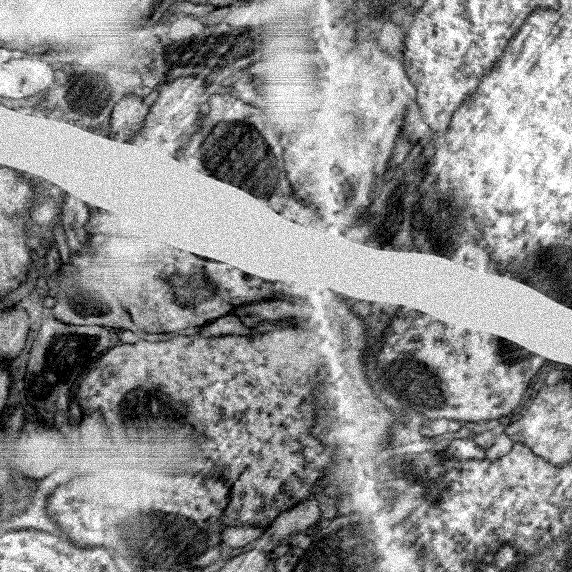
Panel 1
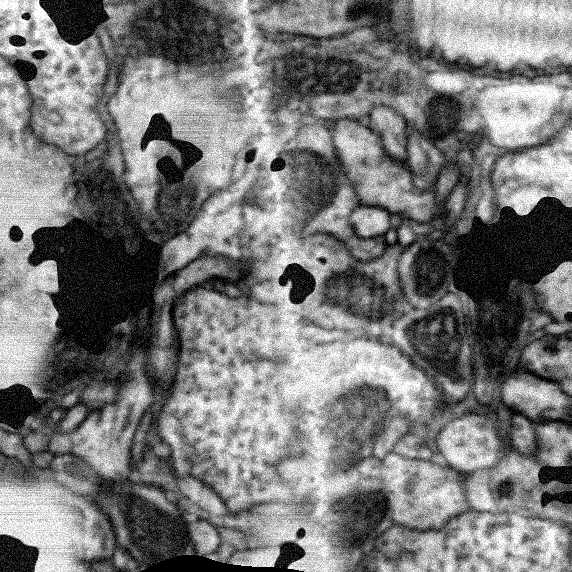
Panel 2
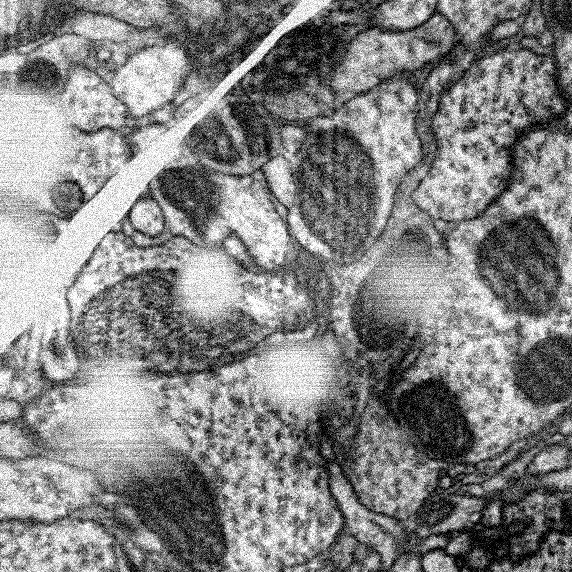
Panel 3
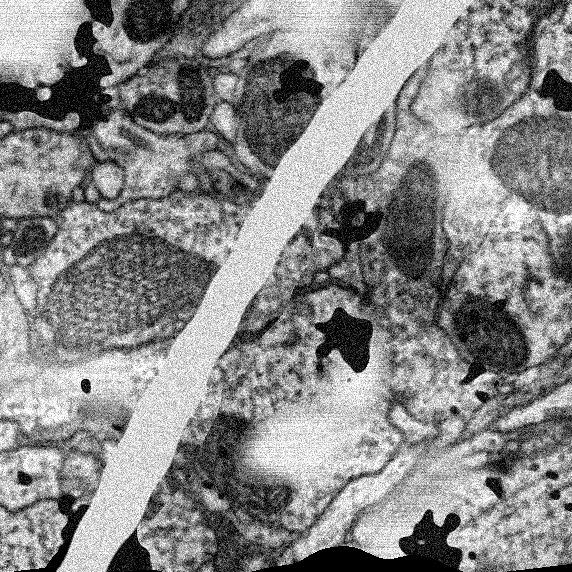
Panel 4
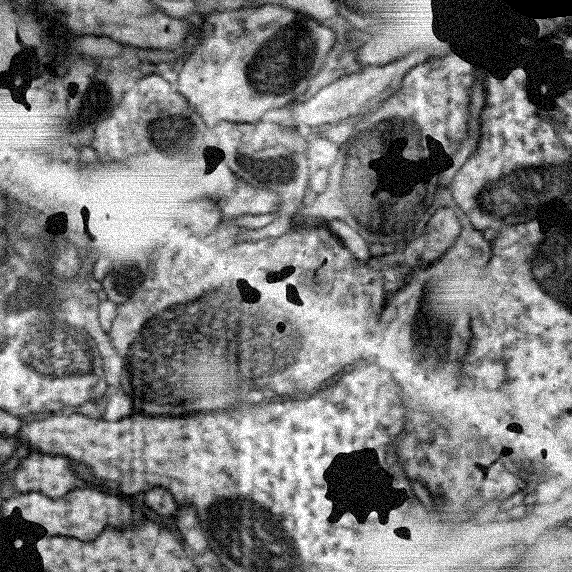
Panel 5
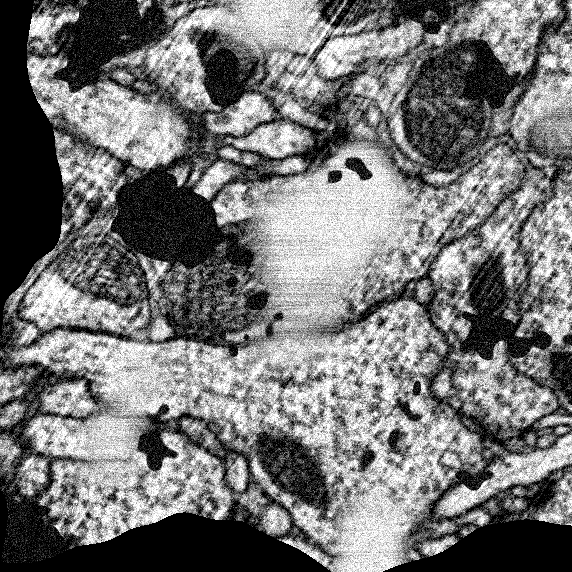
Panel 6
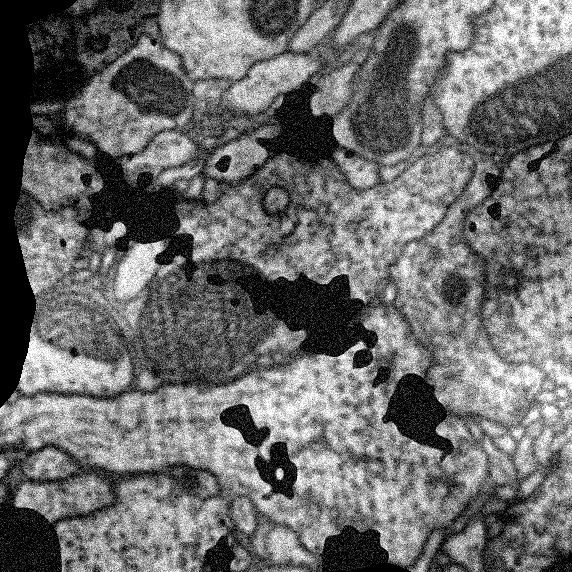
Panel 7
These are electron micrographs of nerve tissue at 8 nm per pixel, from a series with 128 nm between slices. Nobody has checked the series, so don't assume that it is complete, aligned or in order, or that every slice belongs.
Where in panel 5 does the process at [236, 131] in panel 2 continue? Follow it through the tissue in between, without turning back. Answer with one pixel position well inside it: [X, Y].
[318, 183]

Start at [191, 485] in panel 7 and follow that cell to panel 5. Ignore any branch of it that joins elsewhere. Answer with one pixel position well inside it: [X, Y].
[163, 504]

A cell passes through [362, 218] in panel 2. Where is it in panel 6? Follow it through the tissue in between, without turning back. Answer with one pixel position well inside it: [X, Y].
[275, 141]

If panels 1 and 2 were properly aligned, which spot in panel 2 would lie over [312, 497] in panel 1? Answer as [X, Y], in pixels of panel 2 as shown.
[186, 465]

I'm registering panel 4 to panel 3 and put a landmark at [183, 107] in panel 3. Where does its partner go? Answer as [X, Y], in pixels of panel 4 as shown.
[138, 80]

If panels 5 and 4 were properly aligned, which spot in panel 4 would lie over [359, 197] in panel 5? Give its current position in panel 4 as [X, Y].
[260, 130]

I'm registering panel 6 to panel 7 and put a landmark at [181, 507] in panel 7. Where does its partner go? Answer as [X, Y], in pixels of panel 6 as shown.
[180, 466]

